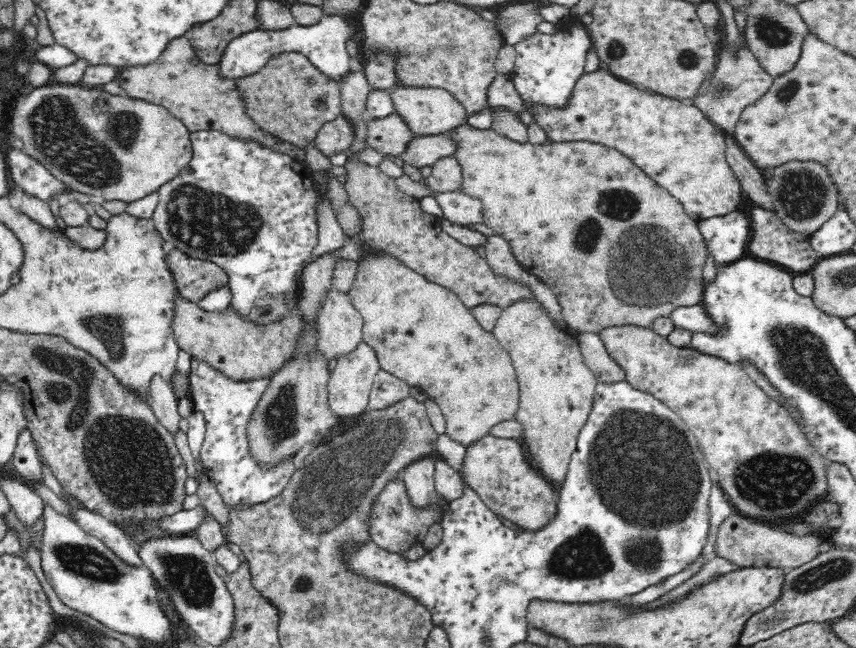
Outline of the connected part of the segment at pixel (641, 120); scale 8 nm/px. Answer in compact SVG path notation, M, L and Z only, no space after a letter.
M597 69L594 72L584 72L583 75L577 80L577 84L574 88L573 94L570 94L570 103L565 108L554 108L550 110L549 107L544 108L544 116L542 116L542 122L538 126L542 127L550 141L554 142L592 142L596 144L603 144L608 148L615 148L618 152L630 157L630 160L634 161L634 164L638 165L642 171L646 172L646 175L650 176L650 179L654 179L654 182L658 183L662 188L666 189L674 198L678 199L682 205L684 205L686 213L697 221L713 218L714 216L726 216L734 210L738 210L740 202L742 202L742 187L729 165L727 158L725 157L725 135L720 128L712 124L712 121L708 120L705 112L702 112L701 108L697 105L692 105L688 101L676 100L670 97L658 95L641 89L635 86L633 83L627 83L622 81L616 76L610 74L609 71L604 69Z

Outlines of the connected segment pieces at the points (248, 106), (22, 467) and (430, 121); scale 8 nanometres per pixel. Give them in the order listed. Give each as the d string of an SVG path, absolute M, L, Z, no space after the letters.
M288 51L270 56L256 72L235 79L245 111L265 132L295 147L306 148L316 139L324 124L341 115L341 87L326 77L300 52Z
M22 430L18 435L18 444L14 448L12 463L15 470L19 472L23 480L43 481L41 462L38 460L36 447L31 437L30 430Z
M397 87L388 90L388 92L394 101L395 112L400 113L406 125L418 136L440 134L456 125L467 123L466 109L454 98L454 95L444 89Z

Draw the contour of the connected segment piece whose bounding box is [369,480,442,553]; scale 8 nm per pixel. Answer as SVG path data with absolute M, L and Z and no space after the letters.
M390 480L386 488L380 492L377 502L374 504L372 516L370 516L370 538L376 543L376 546L387 550L388 552L401 553L410 547L420 545L426 538L427 532L433 524L440 522L442 509L440 508L422 508L418 511L410 503L409 496L406 495L406 486L404 482L393 482Z

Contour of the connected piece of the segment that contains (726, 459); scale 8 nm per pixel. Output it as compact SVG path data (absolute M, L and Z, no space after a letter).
M633 325L630 326L616 326L606 328L599 333L600 338L603 340L604 346L608 355L622 368L626 373L626 380L633 385L634 388L652 393L660 402L663 402L668 408L671 408L686 424L686 427L698 438L698 444L704 452L708 464L718 472L720 482L718 484L726 496L732 500L732 506L737 513L746 518L750 518L757 522L764 520L782 520L791 519L796 520L800 517L802 508L806 505L815 503L819 496L827 494L828 485L826 478L826 464L824 460L818 460L818 456L814 456L814 452L810 452L810 444L806 444L806 440L802 440L802 432L798 432L798 424L794 424L794 420L790 420L790 412L786 410L780 403L776 402L772 397L768 396L743 370L742 367L736 367L734 364L726 363L726 360L718 359L718 357L710 357L709 355L699 354L694 351L694 348L678 348L668 342L666 337L659 336L654 333L650 327L642 328Z

